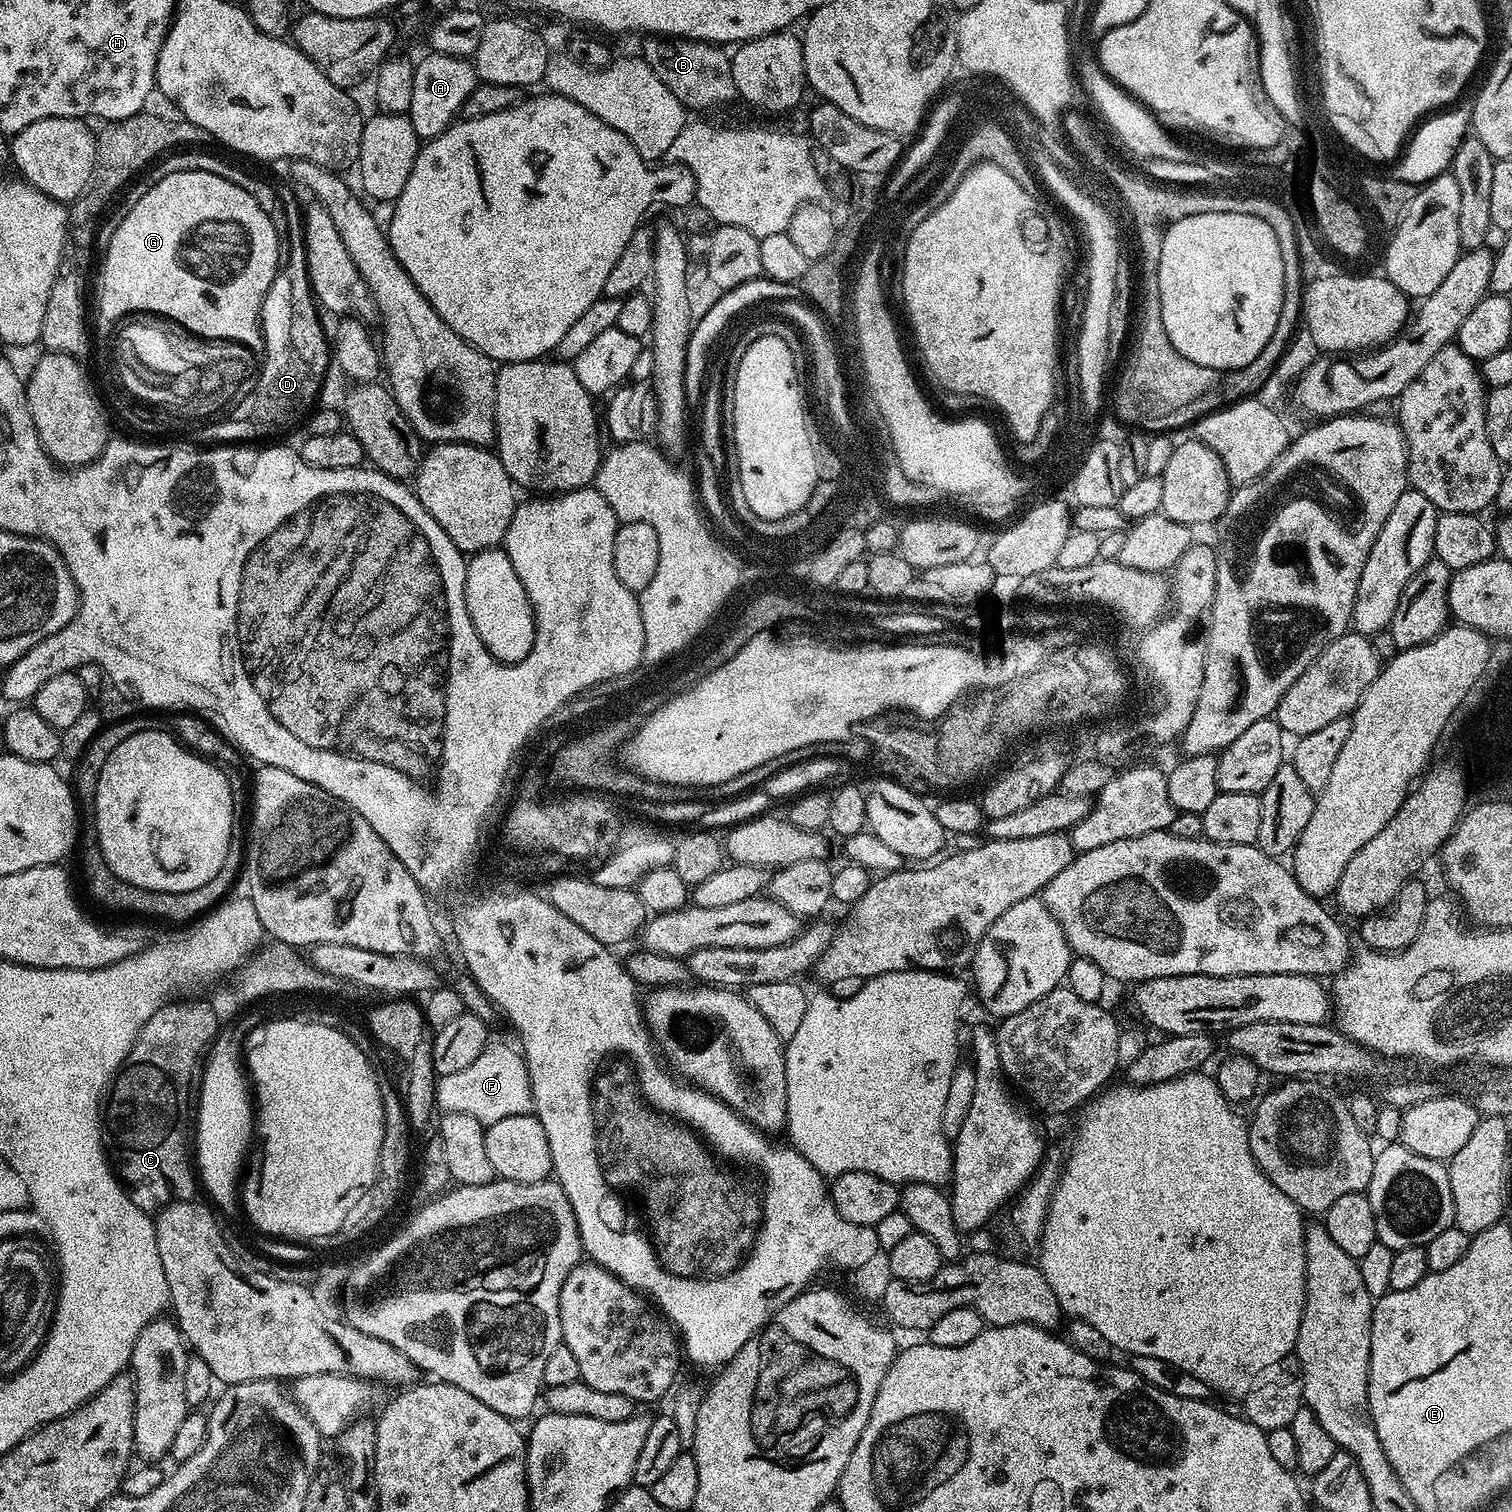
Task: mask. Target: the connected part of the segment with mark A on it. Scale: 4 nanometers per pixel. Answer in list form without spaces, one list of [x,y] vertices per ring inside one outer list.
[[[432,52],[414,64],[416,96],[410,98],[410,110],[406,113],[411,120],[416,135],[427,142],[442,134],[460,116],[460,107],[476,89],[478,77],[476,66],[471,59],[454,58],[446,54]]]

